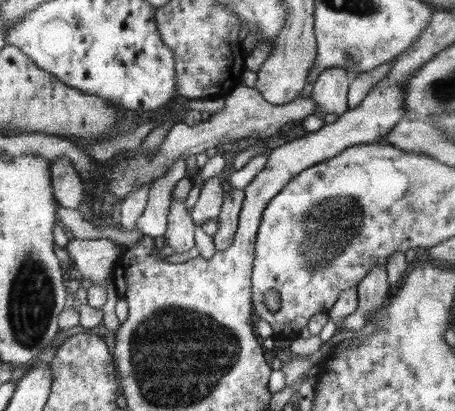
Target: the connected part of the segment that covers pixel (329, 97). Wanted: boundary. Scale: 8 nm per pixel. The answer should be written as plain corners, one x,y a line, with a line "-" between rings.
327,68
317,76
311,98
316,100
321,118
326,114
341,115
348,107
347,93
350,82
344,69

